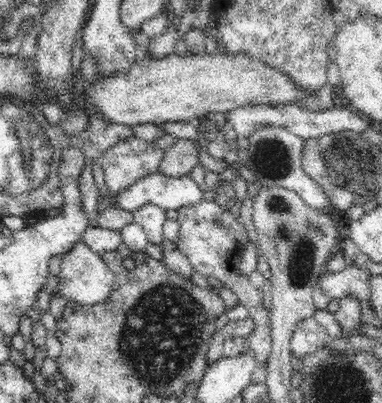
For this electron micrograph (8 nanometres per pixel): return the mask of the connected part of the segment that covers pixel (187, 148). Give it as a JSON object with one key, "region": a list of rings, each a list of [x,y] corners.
{"region":[[[177,139],[176,143],[165,151],[158,172],[166,177],[182,177],[190,175],[199,164],[199,149],[193,141]]]}

